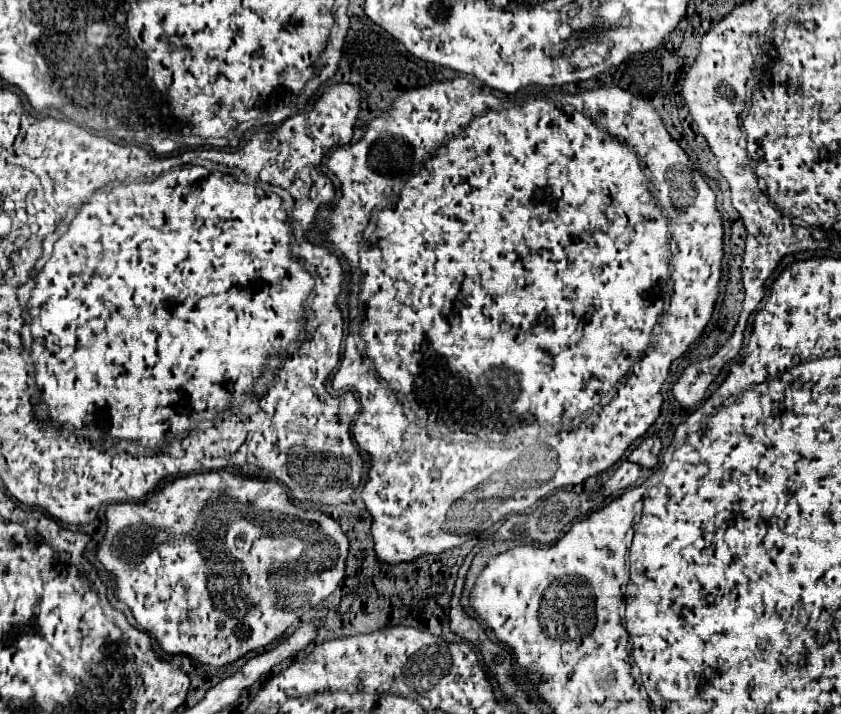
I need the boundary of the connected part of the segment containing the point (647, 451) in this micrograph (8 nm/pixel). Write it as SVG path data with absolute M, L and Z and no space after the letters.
M651 435L629 455L629 461L637 463L639 467L653 469L659 461L659 451L661 451L661 441L659 441L657 435Z

